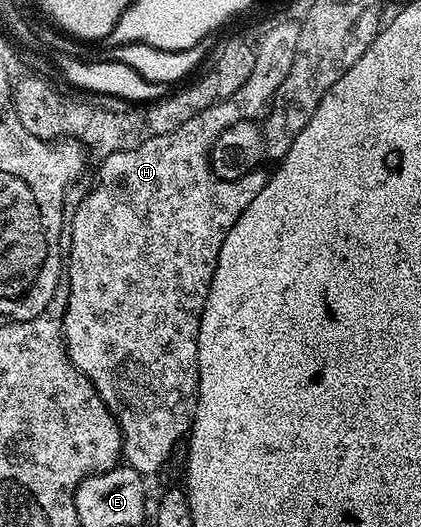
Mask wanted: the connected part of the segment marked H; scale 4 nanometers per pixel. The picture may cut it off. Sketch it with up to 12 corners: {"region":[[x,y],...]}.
{"region":[[236,93],[102,157],[69,219],[63,339],[155,472],[191,431],[217,254],[268,173],[211,171]]}

